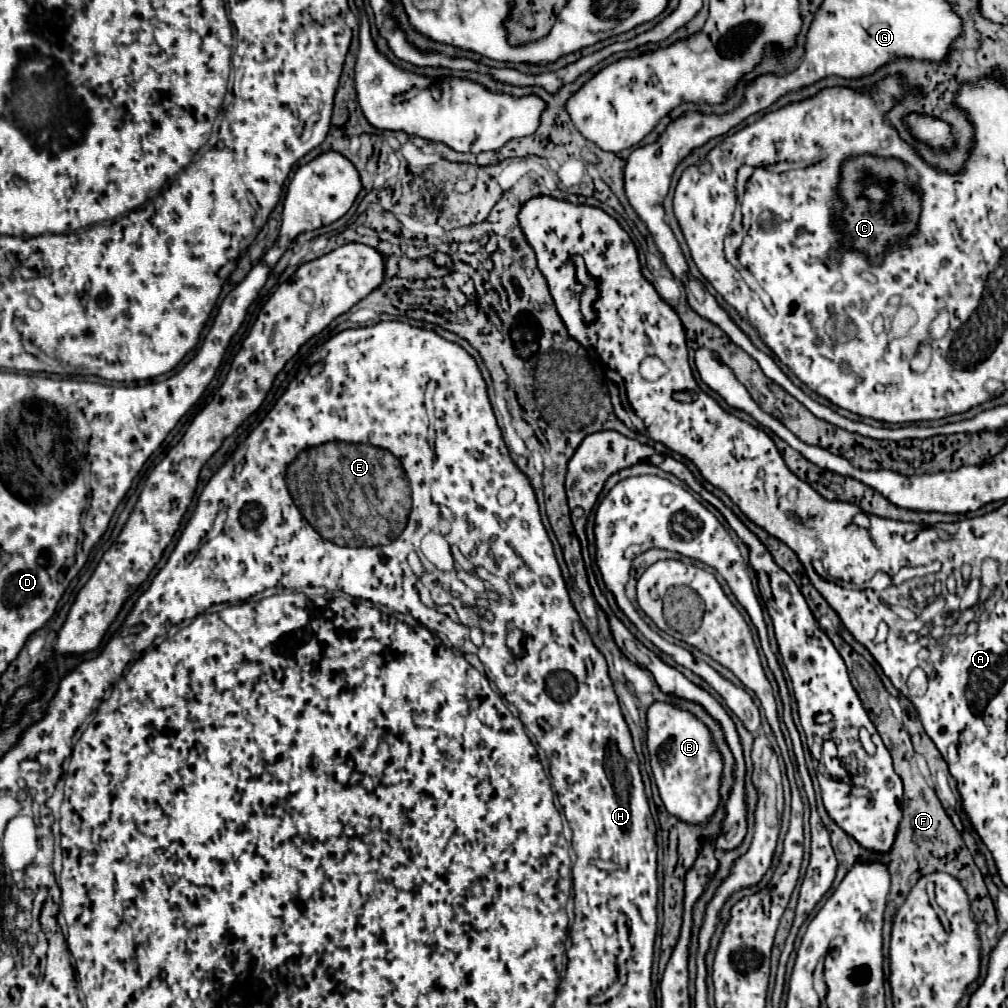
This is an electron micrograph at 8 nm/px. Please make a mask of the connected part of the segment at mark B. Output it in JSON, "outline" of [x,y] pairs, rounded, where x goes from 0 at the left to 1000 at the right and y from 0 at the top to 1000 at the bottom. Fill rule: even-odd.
{"outline":[[[648,697],[644,701],[642,721],[644,721],[642,741],[644,741],[644,749],[646,749],[646,763],[648,763],[650,777],[654,781],[654,787],[656,787],[656,793],[658,793],[662,805],[682,816],[699,816],[711,803],[713,773],[715,773],[715,763],[717,763],[717,755],[705,733],[705,727],[684,705],[670,703],[668,699],[662,699],[662,697]]]}

